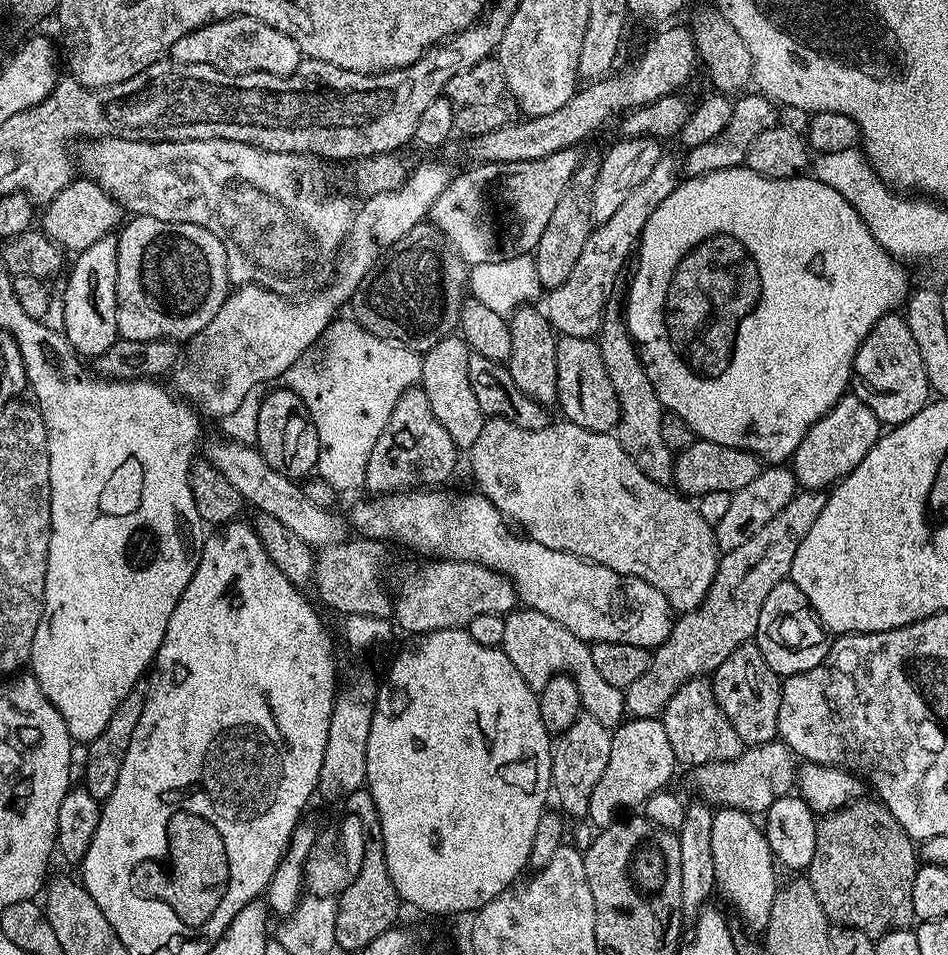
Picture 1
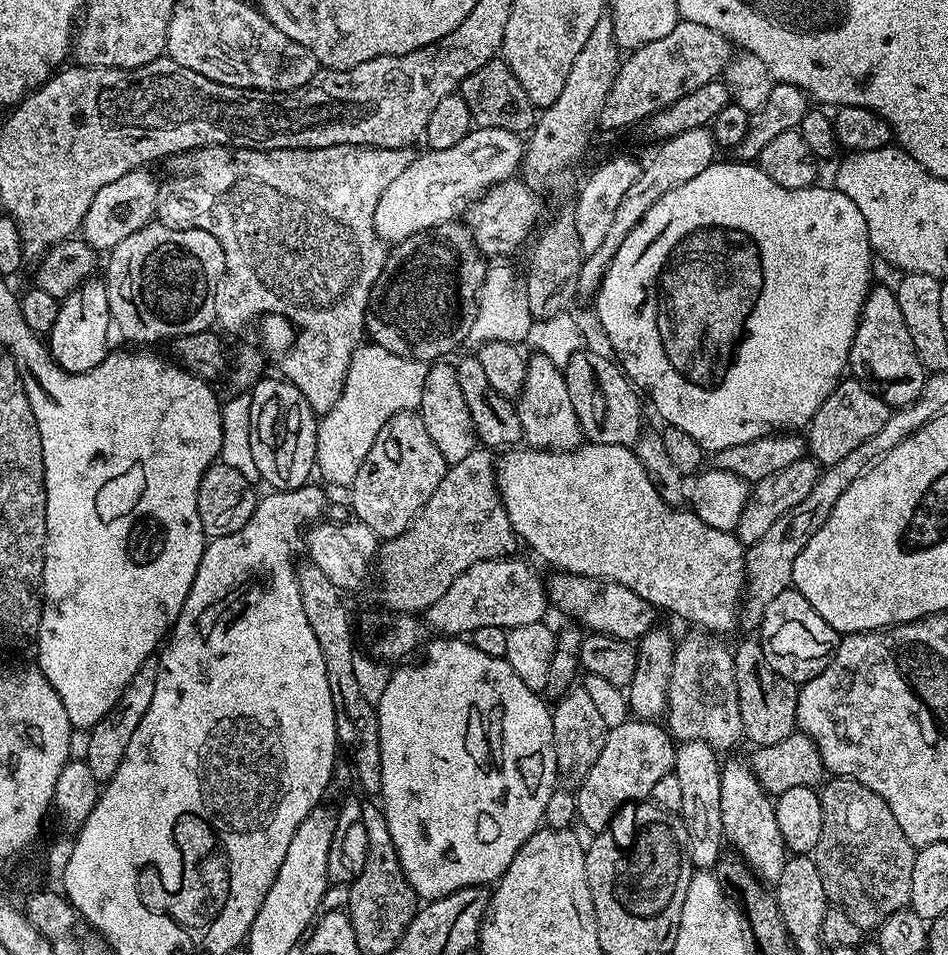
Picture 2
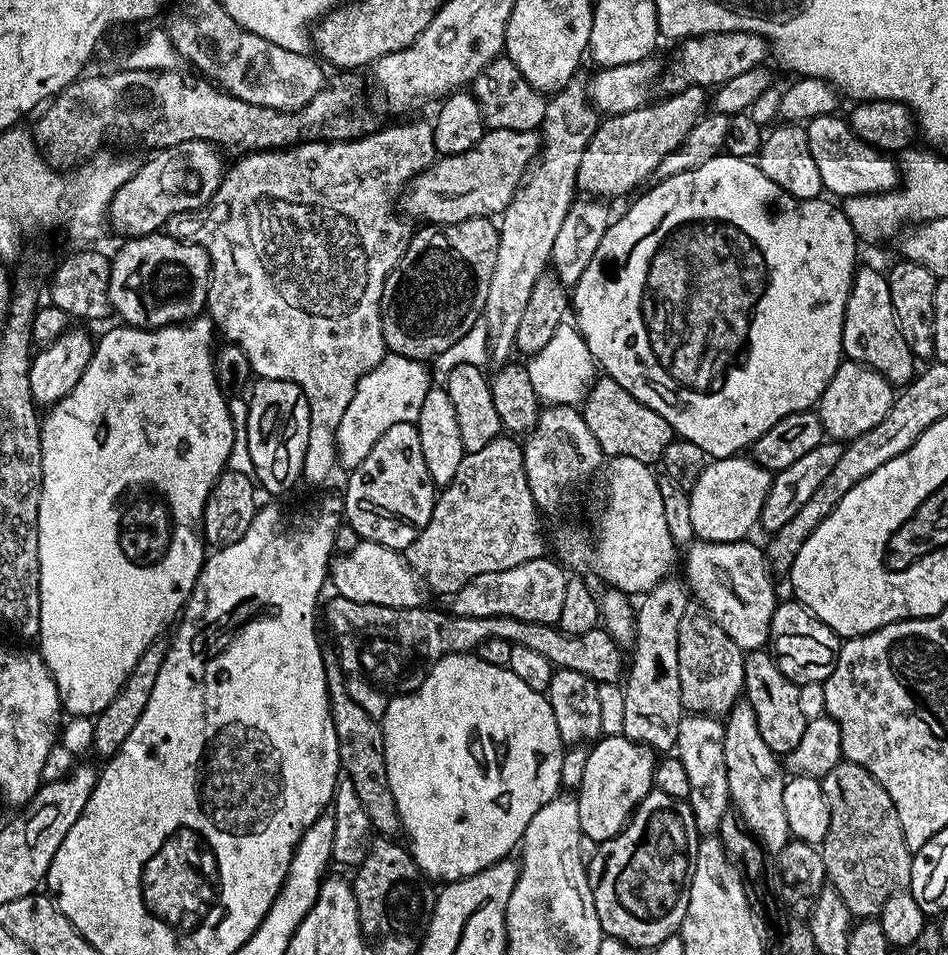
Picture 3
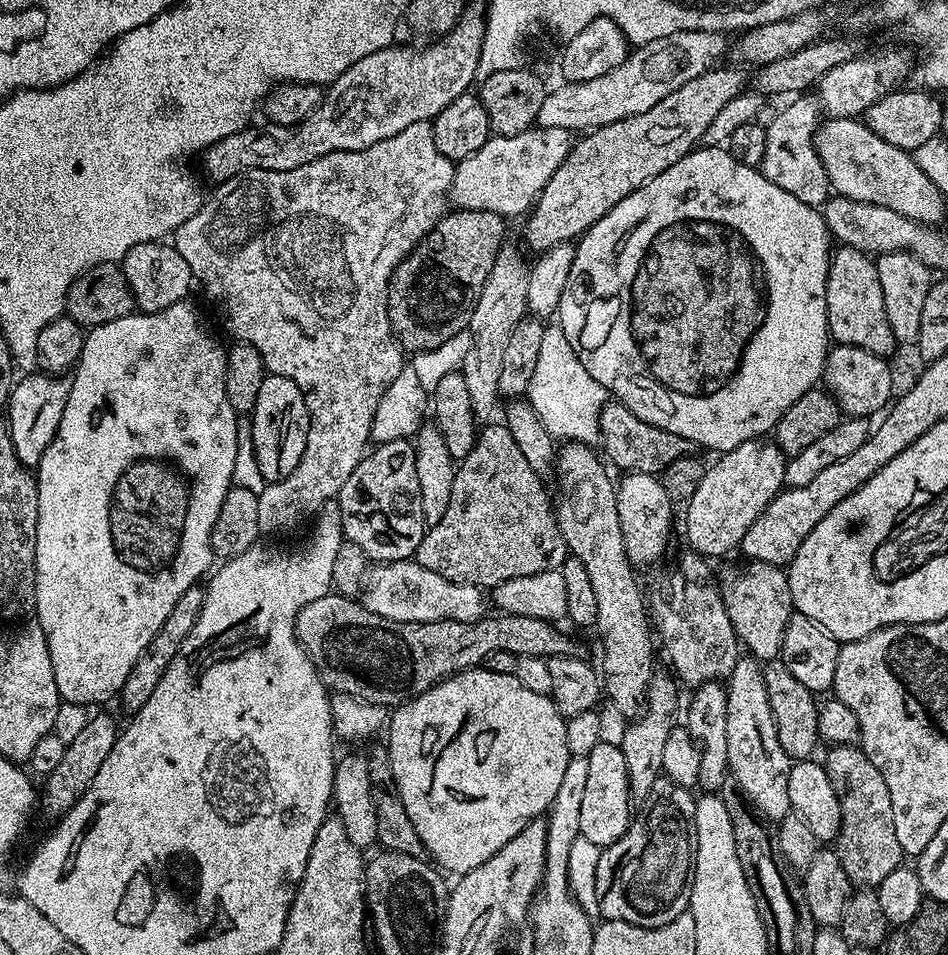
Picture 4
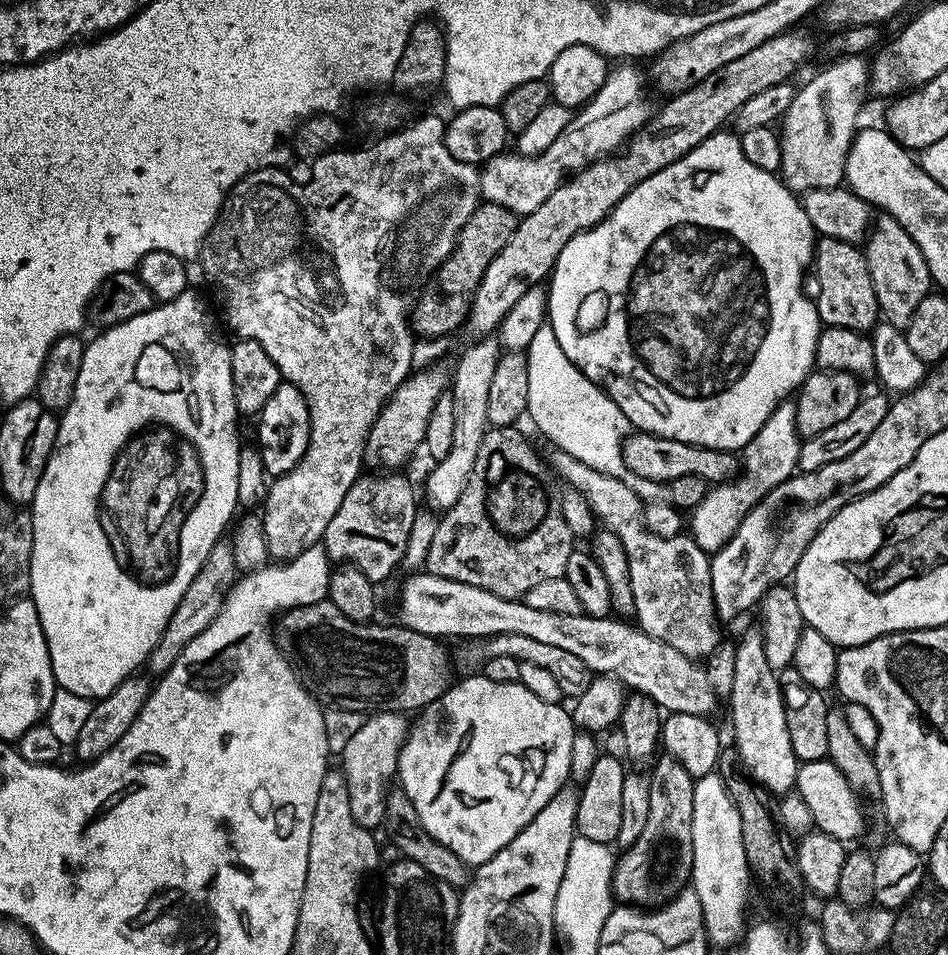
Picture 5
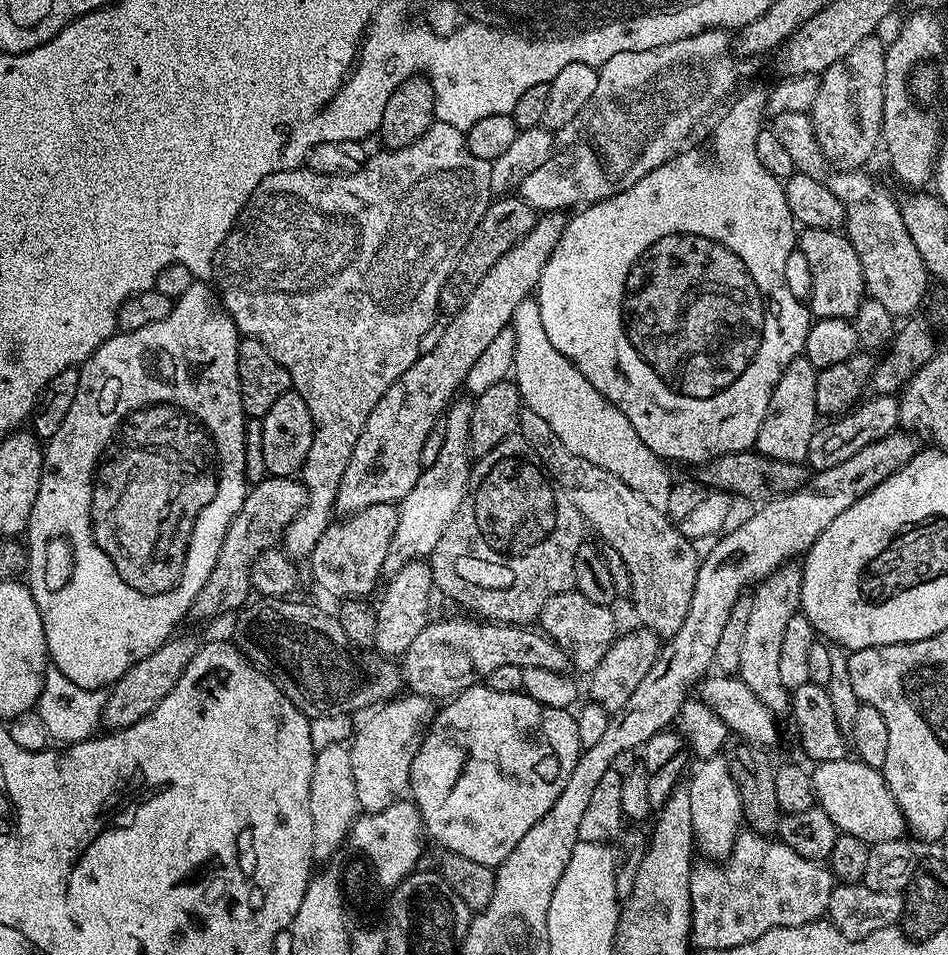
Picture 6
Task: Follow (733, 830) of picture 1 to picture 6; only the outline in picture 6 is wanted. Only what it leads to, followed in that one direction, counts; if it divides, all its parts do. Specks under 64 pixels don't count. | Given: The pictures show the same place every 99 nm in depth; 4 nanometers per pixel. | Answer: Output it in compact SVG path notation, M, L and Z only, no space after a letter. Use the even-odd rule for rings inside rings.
M789 562L755 585L751 593L750 619L746 625L742 666L738 679L746 682L746 686L754 690L757 698L773 714L787 713L790 708L790 690L782 682L782 674L778 674L778 658L782 658L782 637L786 635L786 625L790 618L801 611L800 595L803 581L803 567L799 563Z

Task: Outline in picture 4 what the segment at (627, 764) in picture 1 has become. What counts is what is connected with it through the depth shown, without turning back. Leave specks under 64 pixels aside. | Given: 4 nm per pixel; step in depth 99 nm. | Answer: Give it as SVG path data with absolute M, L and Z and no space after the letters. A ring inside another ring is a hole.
M618 744L594 746L588 755L586 791L582 793L582 822L580 835L590 838L601 850L610 847L622 834L626 834L634 816L634 804L628 795L626 758Z

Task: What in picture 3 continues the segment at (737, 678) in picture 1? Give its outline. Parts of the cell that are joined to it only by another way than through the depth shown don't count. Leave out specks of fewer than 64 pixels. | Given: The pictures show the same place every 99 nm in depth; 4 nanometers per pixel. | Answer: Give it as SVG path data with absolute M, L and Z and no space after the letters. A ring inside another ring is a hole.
M757 650L747 653L744 658L743 697L758 722L758 734L762 734L766 746L777 754L786 754L802 742L809 717L804 716L804 704L800 701L801 685L794 683L779 669L771 651Z

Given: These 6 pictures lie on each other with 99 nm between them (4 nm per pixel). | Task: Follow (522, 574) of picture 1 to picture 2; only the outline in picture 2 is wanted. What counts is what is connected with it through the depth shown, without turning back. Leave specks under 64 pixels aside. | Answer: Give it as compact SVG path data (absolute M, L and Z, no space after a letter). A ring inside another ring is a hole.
M557 571L553 580L547 581L548 599L551 607L561 608L577 625L592 632L610 634L633 642L639 641L654 626L654 609L634 590L622 586L613 580L599 580L589 576L575 576L569 572Z

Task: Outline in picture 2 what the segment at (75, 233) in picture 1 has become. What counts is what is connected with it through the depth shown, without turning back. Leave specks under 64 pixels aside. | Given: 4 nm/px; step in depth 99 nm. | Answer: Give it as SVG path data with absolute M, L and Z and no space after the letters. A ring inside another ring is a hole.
M135 168L133 172L122 174L122 178L114 178L110 186L102 186L102 190L94 194L94 200L90 202L90 208L80 223L82 238L91 248L110 250L118 246L122 238L130 238L134 230L145 228L155 217L158 191L155 178L148 172L151 171Z

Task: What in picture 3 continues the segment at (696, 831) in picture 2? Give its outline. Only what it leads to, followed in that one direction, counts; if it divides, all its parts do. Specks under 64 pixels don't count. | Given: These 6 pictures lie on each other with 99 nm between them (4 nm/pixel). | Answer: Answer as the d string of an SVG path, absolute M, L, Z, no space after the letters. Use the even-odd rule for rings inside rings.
M689 712L678 722L678 738L674 755L680 759L690 781L688 805L694 814L697 833L716 834L720 823L730 811L730 782L726 782L726 750L724 749L724 720Z

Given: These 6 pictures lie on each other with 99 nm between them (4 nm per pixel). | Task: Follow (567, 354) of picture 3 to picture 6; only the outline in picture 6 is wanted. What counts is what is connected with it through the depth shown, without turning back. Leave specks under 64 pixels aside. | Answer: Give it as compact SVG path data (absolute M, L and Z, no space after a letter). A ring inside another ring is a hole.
M532 298L523 300L518 310L514 310L510 327L516 336L512 372L521 401L550 425L566 450L586 458L586 462L594 462L594 466L602 466L602 470L610 470L610 474L622 478L630 490L638 490L650 506L667 509L674 483L674 476L668 473L669 465L638 438L634 426L630 426L630 418L598 394L582 373L554 350L542 326L539 303Z

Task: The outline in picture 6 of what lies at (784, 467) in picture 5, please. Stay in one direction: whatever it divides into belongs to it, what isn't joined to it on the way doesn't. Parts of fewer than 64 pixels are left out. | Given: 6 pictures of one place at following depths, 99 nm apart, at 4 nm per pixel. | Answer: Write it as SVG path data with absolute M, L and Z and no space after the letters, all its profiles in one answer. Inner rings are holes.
M802 354L790 362L783 371L782 378L771 392L770 406L762 426L759 427L755 449L766 457L778 458L779 461L801 463L808 457L810 438L818 424L815 391L817 389L817 369Z

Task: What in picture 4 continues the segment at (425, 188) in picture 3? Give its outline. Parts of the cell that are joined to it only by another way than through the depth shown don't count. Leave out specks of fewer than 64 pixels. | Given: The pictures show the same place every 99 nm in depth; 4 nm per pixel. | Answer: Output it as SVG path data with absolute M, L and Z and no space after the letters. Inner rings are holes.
M540 128L513 136L492 134L480 150L456 164L451 203L460 210L486 210L505 218L523 217L535 205L546 182L562 166L573 143L573 133L561 128Z

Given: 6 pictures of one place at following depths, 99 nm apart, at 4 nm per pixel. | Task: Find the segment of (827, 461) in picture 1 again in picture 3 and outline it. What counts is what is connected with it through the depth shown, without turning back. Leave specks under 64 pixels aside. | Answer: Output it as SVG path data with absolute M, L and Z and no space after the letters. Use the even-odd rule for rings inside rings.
M845 359L838 370L834 370L834 378L830 378L820 396L818 411L825 437L832 442L847 442L866 434L866 430L874 430L874 426L886 418L893 399L894 385L885 376L864 364Z

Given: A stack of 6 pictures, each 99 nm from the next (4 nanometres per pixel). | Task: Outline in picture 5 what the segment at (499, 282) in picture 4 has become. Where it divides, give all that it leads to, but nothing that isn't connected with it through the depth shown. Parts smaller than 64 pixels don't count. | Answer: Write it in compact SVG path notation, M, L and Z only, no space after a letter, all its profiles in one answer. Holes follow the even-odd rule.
M485 338L469 343L468 352L464 353L452 372L450 395L454 402L454 443L450 445L450 454L446 458L435 461L431 466L432 473L422 488L422 496L428 499L427 507L432 510L447 510L462 498L462 490L466 490L466 482L470 478L470 470L474 470L474 458L478 458L478 450L482 450L482 438L490 427L486 418L488 399L490 398L490 382L494 379L494 370L502 355L502 348L495 339Z

